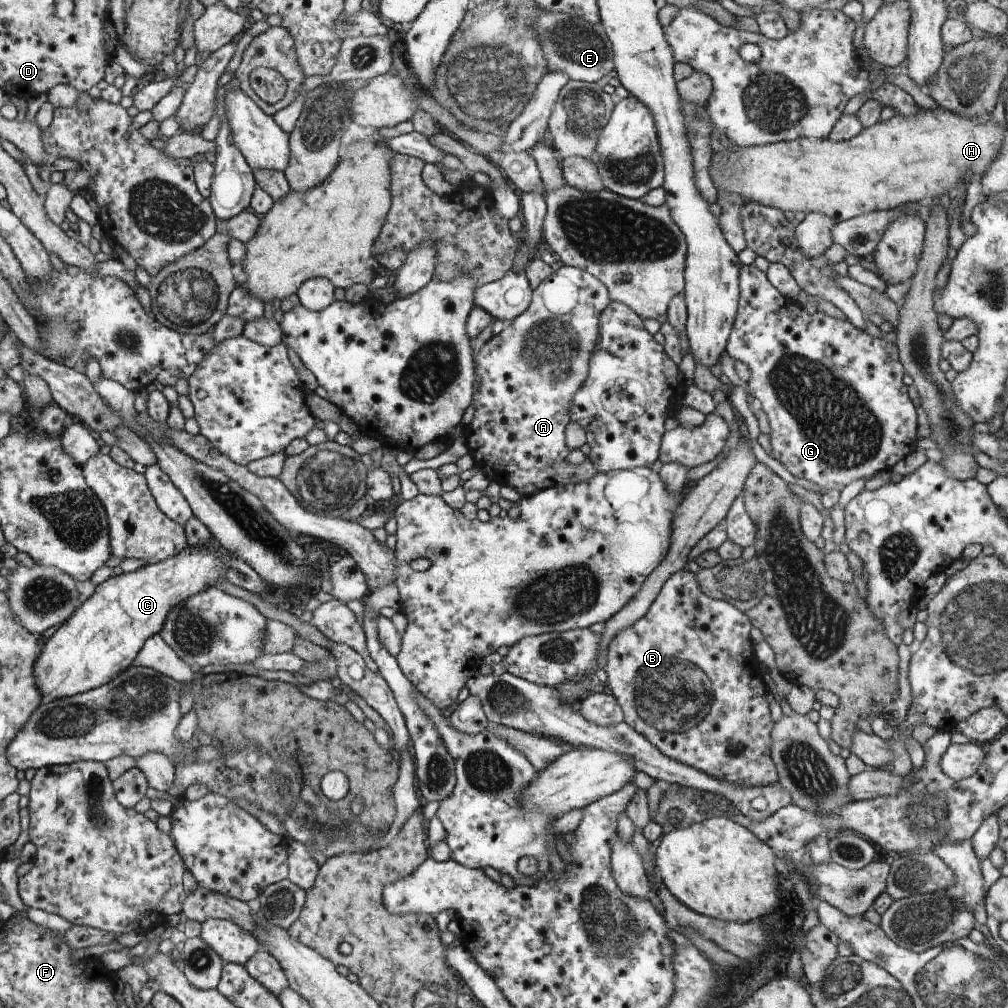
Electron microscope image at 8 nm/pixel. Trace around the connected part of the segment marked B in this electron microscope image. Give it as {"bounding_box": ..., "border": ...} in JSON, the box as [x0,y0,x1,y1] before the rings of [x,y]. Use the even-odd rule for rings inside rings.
{"bounding_box":[604,568,778,787],"border":[[[686,568],[672,574],[669,580],[664,582],[660,593],[654,603],[650,606],[648,613],[642,616],[635,624],[629,628],[624,628],[618,632],[610,642],[608,656],[604,662],[604,669],[608,673],[606,686],[613,694],[624,714],[624,721],[641,733],[655,748],[658,748],[662,755],[673,759],[685,766],[694,768],[707,776],[725,781],[734,787],[766,787],[778,781],[776,766],[771,758],[771,747],[773,737],[771,731],[774,723],[771,718],[769,704],[772,696],[770,695],[765,682],[763,681],[762,665],[754,659],[754,644],[750,638],[752,624],[745,613],[729,604],[726,599],[714,599],[707,597],[700,589],[695,574]]]}

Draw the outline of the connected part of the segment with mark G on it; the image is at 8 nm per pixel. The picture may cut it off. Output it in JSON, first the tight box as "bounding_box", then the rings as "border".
{"bounding_box":[726,265,917,491],"border":[[[753,265],[741,266],[739,271],[739,296],[737,316],[727,341],[726,354],[732,357],[735,362],[740,360],[750,368],[751,378],[748,382],[750,397],[755,397],[760,401],[760,408],[766,412],[768,419],[770,419],[772,429],[769,436],[772,446],[771,454],[774,459],[778,460],[790,471],[792,476],[804,478],[827,491],[842,491],[854,481],[862,478],[870,479],[877,473],[892,468],[894,464],[916,449],[917,408],[910,400],[908,388],[904,385],[905,369],[899,360],[899,349],[895,343],[888,343],[881,338],[874,338],[866,331],[853,326],[848,320],[837,320],[821,311],[817,311],[815,314],[807,314],[796,300],[784,297],[770,284],[765,272],[761,272]]]}

